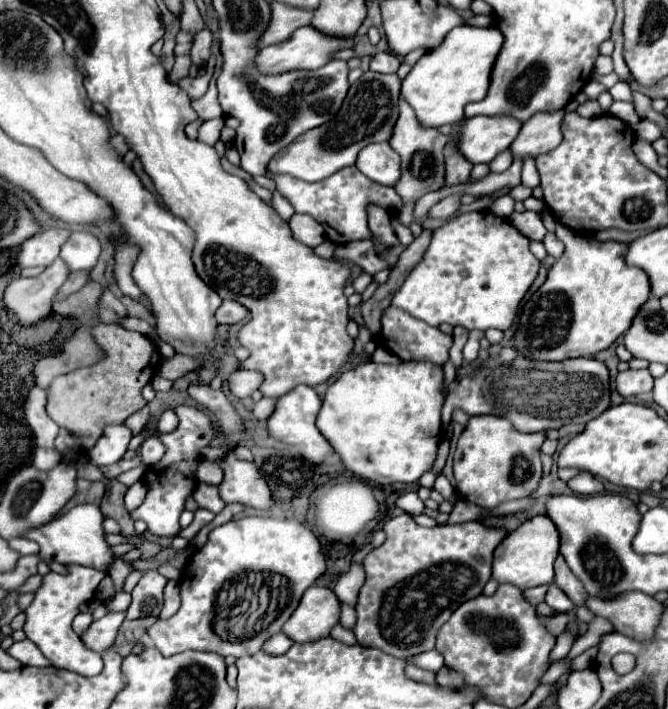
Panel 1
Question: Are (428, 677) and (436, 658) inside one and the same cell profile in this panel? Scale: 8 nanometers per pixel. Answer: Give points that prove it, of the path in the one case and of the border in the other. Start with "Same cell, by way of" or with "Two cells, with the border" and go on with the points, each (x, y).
Two cells, with the border (406, 663), (413, 663), (419, 666), (419, 668), (424, 668), (425, 670), (432, 670), (434, 673), (436, 673)

